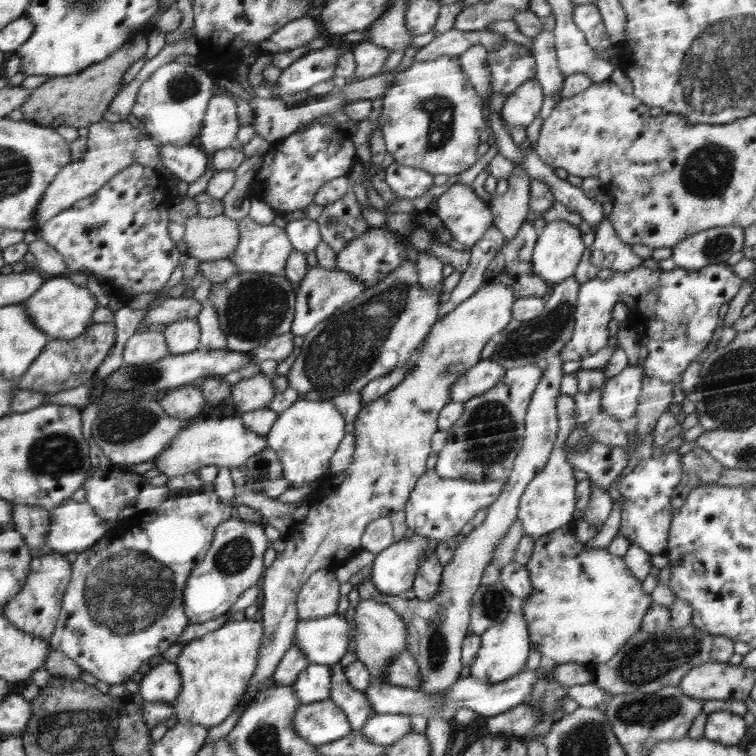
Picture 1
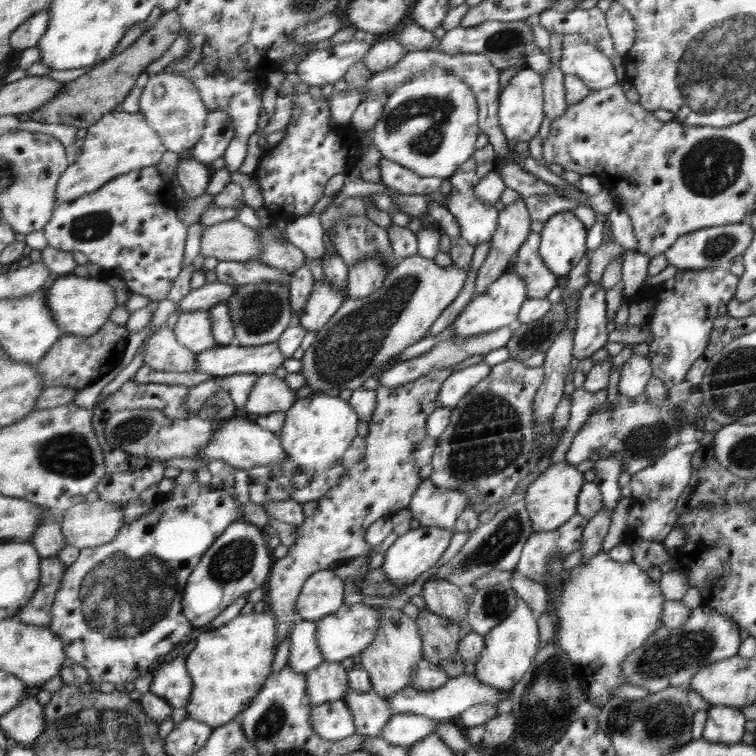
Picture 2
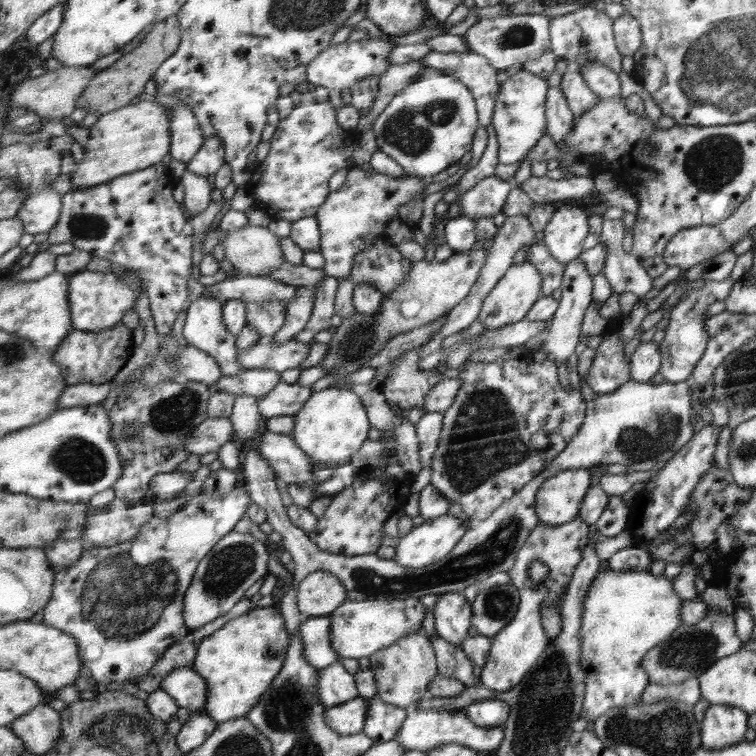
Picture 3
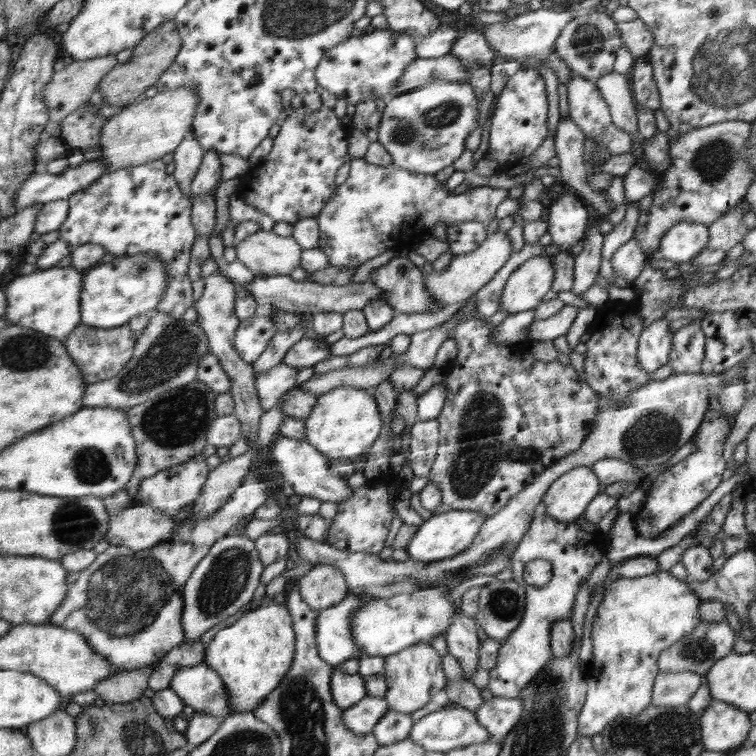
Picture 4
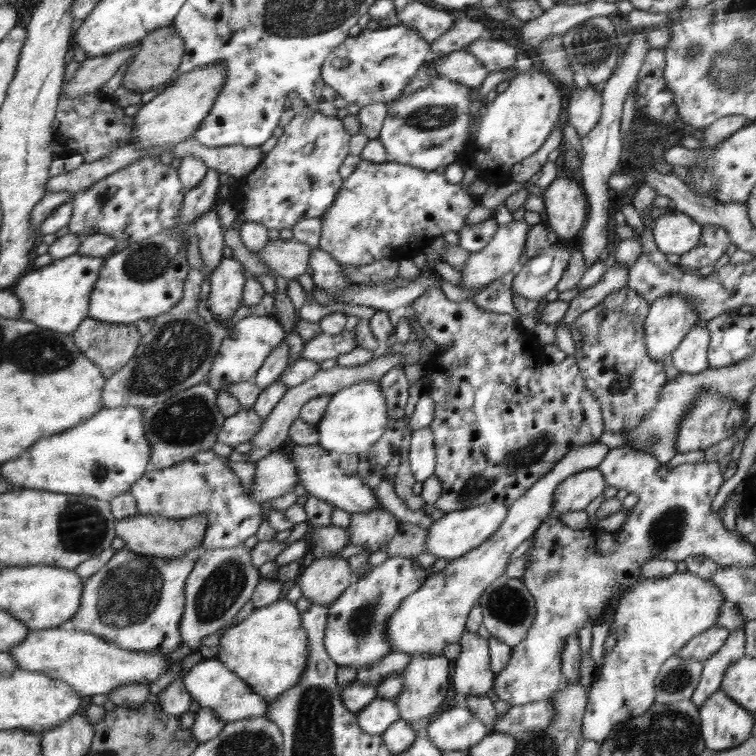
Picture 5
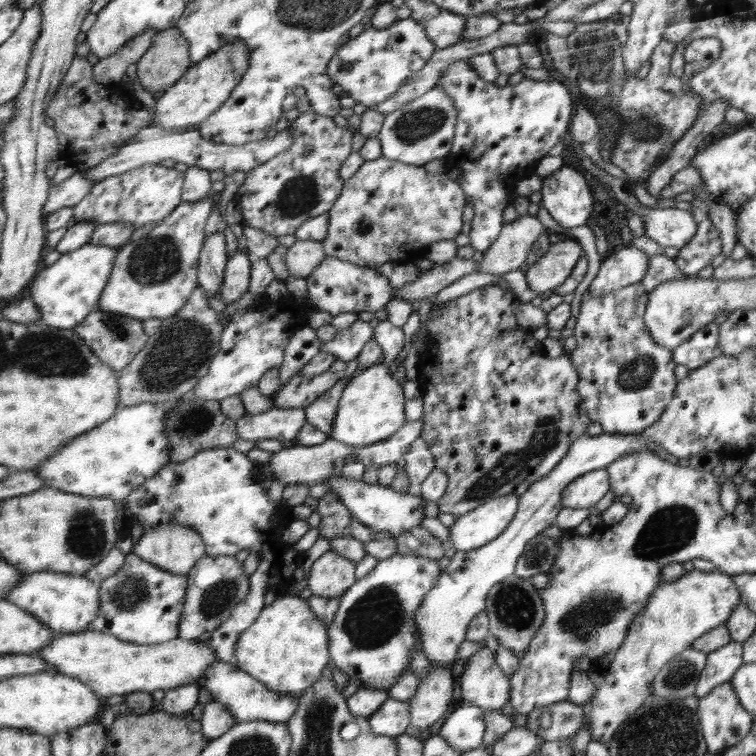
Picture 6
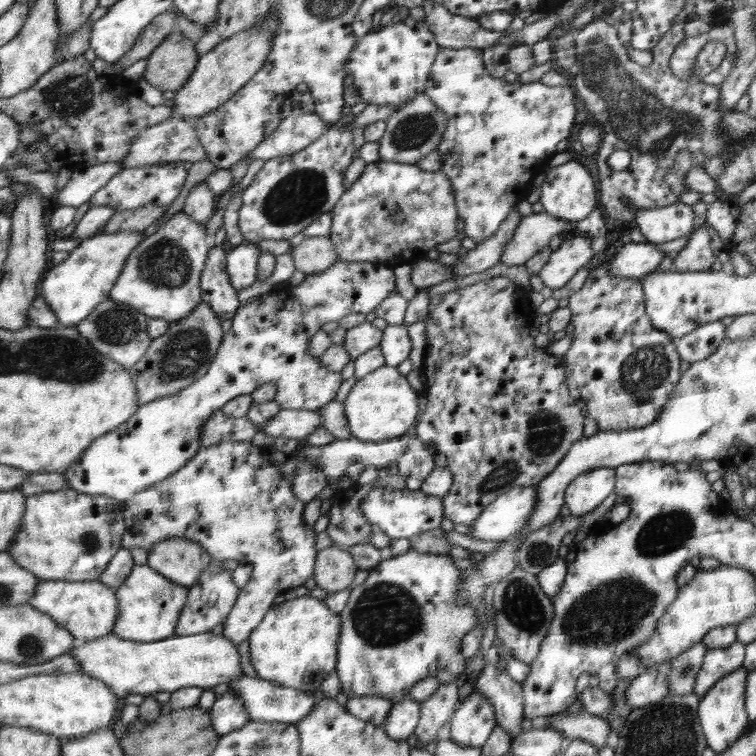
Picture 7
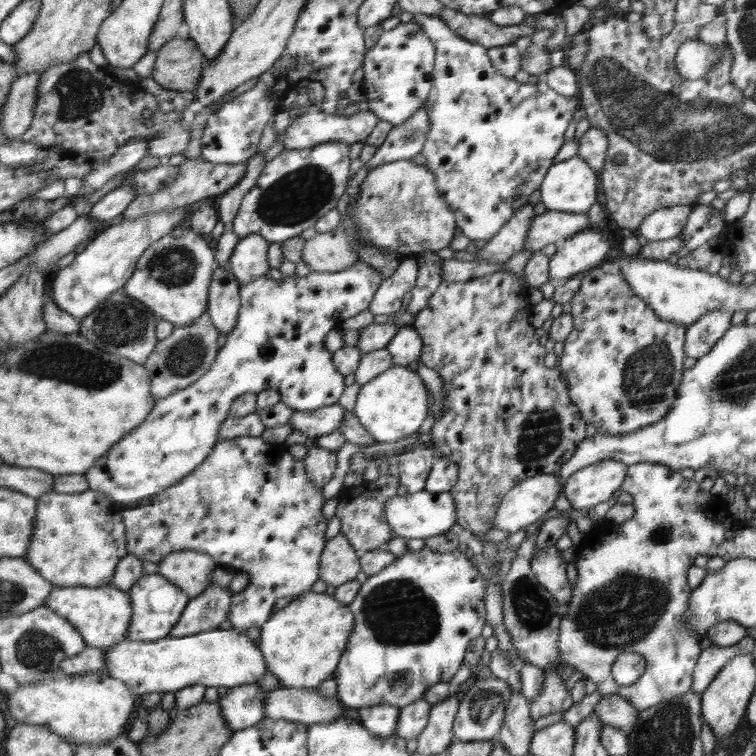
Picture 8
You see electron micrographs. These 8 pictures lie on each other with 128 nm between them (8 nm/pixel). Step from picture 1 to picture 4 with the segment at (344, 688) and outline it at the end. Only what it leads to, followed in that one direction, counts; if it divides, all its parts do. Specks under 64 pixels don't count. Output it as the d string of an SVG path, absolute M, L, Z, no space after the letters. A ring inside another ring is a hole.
M389 709L382 720L374 726L372 734L377 737L377 740L384 746L390 746L390 744L396 744L396 742L402 742L408 738L410 730L412 730L411 715L402 714L395 710Z

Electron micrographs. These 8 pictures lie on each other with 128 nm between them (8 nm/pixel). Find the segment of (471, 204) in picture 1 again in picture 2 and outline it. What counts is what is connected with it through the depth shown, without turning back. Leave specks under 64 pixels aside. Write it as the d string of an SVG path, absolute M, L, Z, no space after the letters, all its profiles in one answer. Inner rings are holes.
M474 167L455 175L455 194L449 207L460 225L460 236L474 246L492 239L500 222L499 210L474 196L478 181Z

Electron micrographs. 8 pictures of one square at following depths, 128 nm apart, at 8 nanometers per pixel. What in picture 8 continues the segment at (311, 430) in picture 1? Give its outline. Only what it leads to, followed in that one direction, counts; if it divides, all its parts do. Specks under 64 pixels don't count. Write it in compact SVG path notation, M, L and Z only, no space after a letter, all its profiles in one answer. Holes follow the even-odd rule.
M394 365L360 386L352 412L379 443L395 443L416 433L428 416L428 392L422 378L407 366Z

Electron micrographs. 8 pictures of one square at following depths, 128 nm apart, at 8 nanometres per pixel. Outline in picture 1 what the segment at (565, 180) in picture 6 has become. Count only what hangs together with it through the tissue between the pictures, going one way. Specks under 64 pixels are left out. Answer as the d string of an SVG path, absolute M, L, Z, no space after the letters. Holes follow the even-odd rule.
M554 220L539 231L532 252L532 271L552 287L576 274L586 244L578 226L570 221Z

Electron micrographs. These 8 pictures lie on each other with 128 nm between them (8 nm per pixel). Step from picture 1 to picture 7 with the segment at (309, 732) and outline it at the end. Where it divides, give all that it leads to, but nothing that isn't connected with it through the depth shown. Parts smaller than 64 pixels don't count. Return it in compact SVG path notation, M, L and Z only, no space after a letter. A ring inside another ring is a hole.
M407 697L402 702L393 704L389 718L380 728L384 728L386 734L394 740L404 740L414 734L418 718L420 718L420 702Z

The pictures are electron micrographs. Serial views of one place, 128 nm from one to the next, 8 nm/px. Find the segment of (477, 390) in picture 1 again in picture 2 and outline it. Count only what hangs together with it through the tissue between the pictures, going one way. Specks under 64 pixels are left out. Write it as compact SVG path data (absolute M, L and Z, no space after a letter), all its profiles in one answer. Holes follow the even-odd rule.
M481 361L479 364L452 373L441 387L441 394L438 394L438 407L455 407L460 399L478 384L478 381L482 381L493 370L494 368Z

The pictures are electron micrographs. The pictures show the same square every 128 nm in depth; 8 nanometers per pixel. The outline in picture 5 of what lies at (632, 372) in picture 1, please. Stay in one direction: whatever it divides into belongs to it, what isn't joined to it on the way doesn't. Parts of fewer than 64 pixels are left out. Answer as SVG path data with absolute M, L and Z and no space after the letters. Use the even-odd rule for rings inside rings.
M666 293L652 302L645 320L649 356L657 362L668 360L698 321L694 301L680 293Z

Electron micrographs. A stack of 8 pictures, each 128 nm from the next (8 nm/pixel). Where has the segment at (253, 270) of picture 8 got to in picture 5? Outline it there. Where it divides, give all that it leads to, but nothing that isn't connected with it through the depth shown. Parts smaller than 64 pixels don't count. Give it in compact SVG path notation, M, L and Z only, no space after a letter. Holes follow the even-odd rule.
M224 257L210 273L206 306L220 321L228 321L229 326L243 302L247 274L242 262L233 257Z

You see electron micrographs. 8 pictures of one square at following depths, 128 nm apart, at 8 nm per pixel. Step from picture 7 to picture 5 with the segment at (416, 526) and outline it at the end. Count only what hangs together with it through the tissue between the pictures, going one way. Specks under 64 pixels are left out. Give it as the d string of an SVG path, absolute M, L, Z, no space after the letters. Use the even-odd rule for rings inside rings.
M296 445L292 448L294 465L298 469L298 483L301 482L309 496L315 496L322 500L330 501L330 504L345 510L351 514L360 512L372 512L372 510L382 510L374 491L366 485L363 478L357 475L346 474L344 470L336 464L334 455L325 453L320 445L301 446Z

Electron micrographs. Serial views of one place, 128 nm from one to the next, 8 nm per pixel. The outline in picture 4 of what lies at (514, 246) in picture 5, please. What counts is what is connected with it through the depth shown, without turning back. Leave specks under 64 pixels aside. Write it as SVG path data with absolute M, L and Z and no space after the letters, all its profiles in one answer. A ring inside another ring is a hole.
M496 231L492 235L488 235L476 251L452 257L446 270L442 270L442 272L432 270L426 274L426 289L433 294L435 302L443 304L444 307L464 302L470 299L480 288L483 288L487 282L490 282L491 278L494 278L496 272L508 262L512 252L512 242L508 234Z

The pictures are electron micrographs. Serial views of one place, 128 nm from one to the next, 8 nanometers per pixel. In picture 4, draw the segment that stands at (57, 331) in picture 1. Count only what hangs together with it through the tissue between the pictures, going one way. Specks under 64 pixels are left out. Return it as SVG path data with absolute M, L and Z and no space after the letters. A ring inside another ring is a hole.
M154 253L114 257L110 263L96 264L85 274L81 293L81 325L97 328L123 327L130 320L151 315L160 307L169 288L168 273L162 259Z

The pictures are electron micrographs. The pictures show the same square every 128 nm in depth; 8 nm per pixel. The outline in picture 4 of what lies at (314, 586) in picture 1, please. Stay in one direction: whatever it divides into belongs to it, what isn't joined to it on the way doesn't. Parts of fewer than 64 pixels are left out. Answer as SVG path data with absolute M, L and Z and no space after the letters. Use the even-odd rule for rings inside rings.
M330 564L314 565L296 584L306 604L318 612L342 602L349 592L342 569Z

